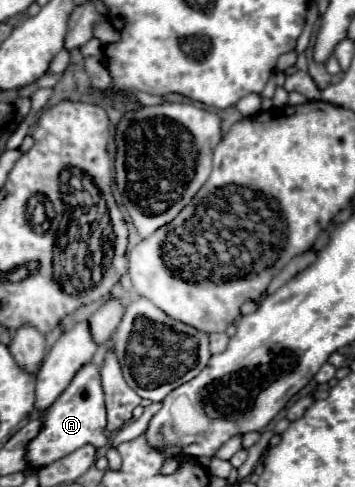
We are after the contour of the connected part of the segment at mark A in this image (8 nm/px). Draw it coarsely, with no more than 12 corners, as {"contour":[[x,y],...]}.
{"contour":[[100,366],[44,412],[26,458],[40,468],[108,444]]}

